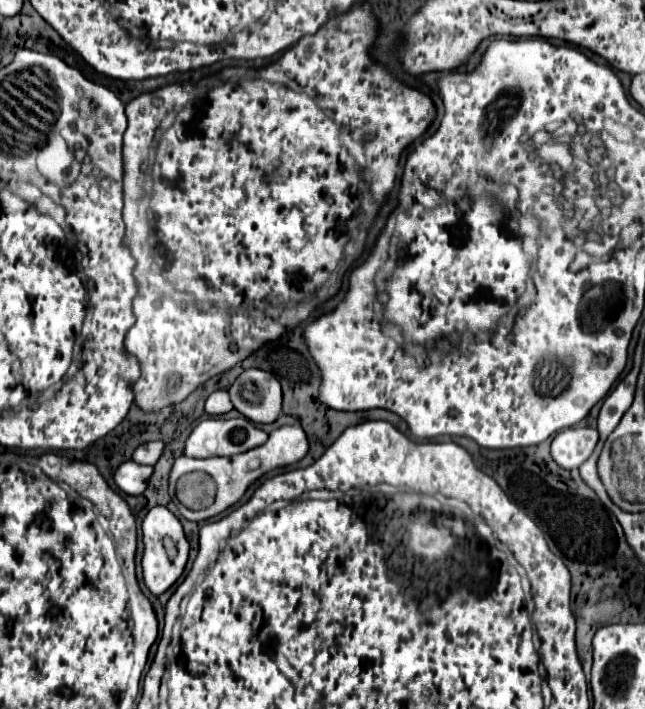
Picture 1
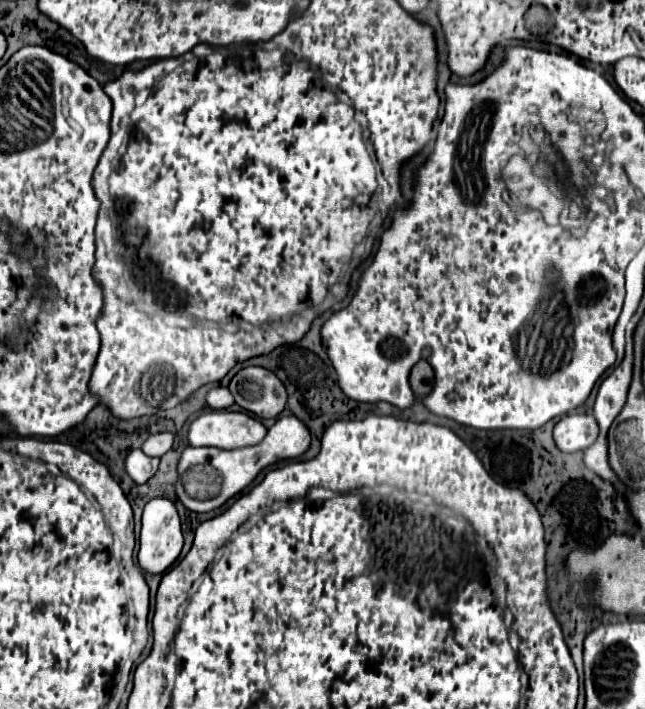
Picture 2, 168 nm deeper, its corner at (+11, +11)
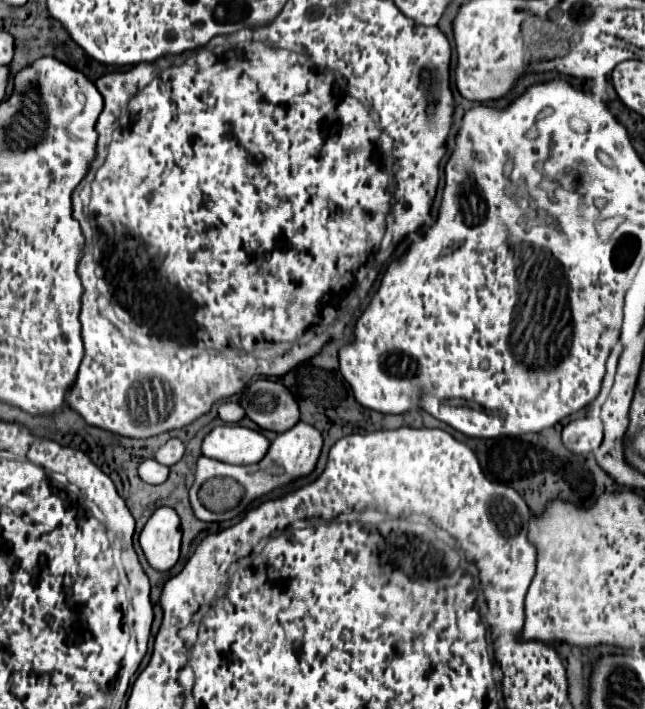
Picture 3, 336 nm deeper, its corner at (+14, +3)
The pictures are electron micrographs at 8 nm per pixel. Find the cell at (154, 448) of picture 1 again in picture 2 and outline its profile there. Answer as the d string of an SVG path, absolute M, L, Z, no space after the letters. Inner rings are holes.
M159 432L159 434L149 436L149 438L143 442L141 450L143 450L147 456L163 456L163 454L171 448L171 444L173 444L173 434L169 434L169 432Z

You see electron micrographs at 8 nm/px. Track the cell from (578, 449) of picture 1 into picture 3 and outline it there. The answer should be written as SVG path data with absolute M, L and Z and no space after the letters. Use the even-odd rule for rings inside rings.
M576 418L562 430L562 442L570 452L594 452L604 438L600 418Z

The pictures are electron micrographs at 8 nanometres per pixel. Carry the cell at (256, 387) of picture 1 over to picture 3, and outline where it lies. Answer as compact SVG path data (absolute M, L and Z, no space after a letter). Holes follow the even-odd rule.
M256 380L250 384L240 400L246 416L262 430L286 432L300 420L298 402L292 392L274 380Z

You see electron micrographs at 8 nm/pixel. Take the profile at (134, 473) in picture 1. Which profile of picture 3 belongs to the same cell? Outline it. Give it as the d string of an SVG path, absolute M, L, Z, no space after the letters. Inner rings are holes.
M146 460L146 462L140 464L138 474L148 484L162 484L168 478L170 468L164 466L164 464L160 464L160 462L156 462L156 460Z

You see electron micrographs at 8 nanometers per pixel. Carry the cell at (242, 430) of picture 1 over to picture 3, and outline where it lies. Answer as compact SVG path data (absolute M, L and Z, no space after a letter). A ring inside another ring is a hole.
M224 424L216 426L202 442L202 454L228 464L256 464L268 452L270 440L256 430Z

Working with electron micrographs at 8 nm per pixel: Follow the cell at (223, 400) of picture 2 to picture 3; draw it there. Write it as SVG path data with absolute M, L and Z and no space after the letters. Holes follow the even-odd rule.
M224 402L220 408L218 408L218 416L228 422L228 424L234 424L234 422L240 422L244 418L244 410L240 404L236 402Z

